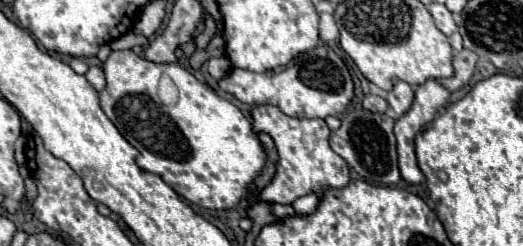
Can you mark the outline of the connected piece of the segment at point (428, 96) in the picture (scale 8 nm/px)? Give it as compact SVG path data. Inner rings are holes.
M425 81L417 87L411 109L393 127L393 133L397 137L399 171L401 177L411 185L419 185L425 181L425 175L421 173L415 157L415 135L437 117L447 99L449 91L443 85L439 85L437 81Z

